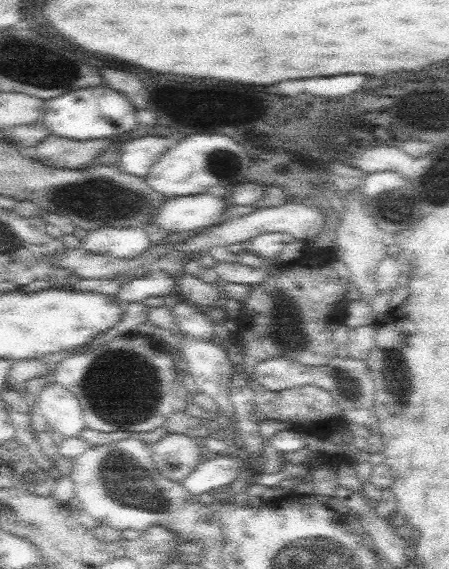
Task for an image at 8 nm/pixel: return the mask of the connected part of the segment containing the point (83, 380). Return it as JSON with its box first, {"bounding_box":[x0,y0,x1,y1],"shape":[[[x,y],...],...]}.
{"bounding_box":[54,330,188,435],"shape":[[[137,330],[116,336],[98,348],[91,348],[84,353],[73,353],[73,356],[63,359],[56,367],[54,382],[67,388],[79,400],[86,428],[98,432],[130,430],[137,435],[152,432],[164,426],[173,414],[187,410],[188,390],[183,383],[183,374],[175,371],[168,345],[164,340],[145,337]]]}

